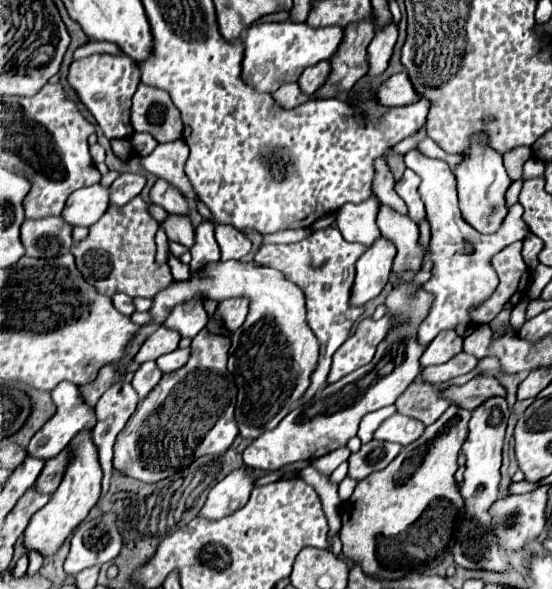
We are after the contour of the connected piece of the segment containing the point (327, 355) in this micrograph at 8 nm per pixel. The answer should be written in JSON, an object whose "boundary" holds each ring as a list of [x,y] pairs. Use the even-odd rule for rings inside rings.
{"boundary":[[[328,227],[322,231],[314,231],[300,243],[290,245],[264,245],[256,253],[254,261],[258,265],[266,265],[278,269],[288,281],[296,283],[306,295],[306,309],[308,309],[308,325],[320,341],[320,359],[316,371],[310,375],[310,387],[298,403],[304,403],[322,391],[328,383],[328,371],[332,365],[332,355],[336,349],[348,339],[352,325],[362,315],[362,307],[350,307],[348,297],[354,283],[354,263],[364,255],[368,247],[362,243],[348,243],[336,227]]]}

